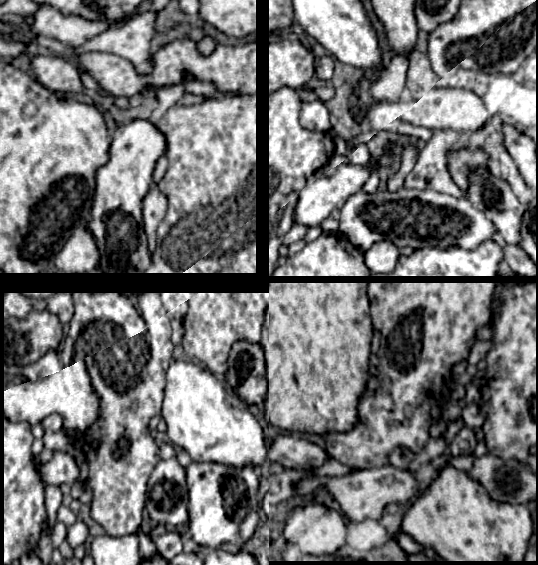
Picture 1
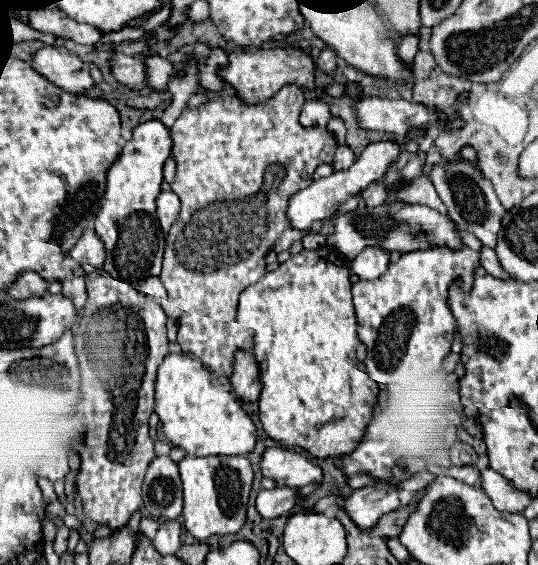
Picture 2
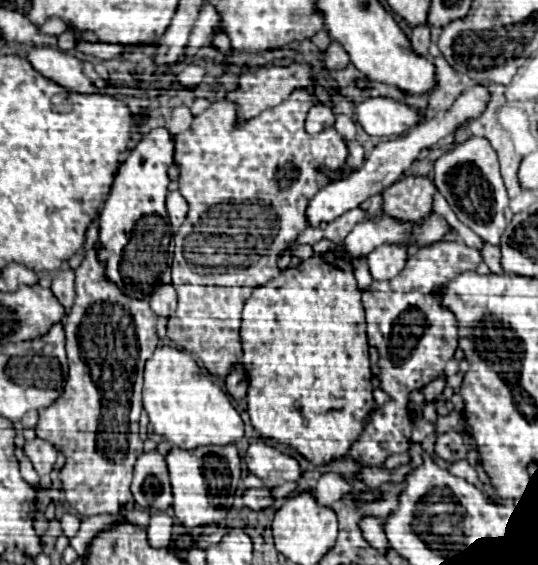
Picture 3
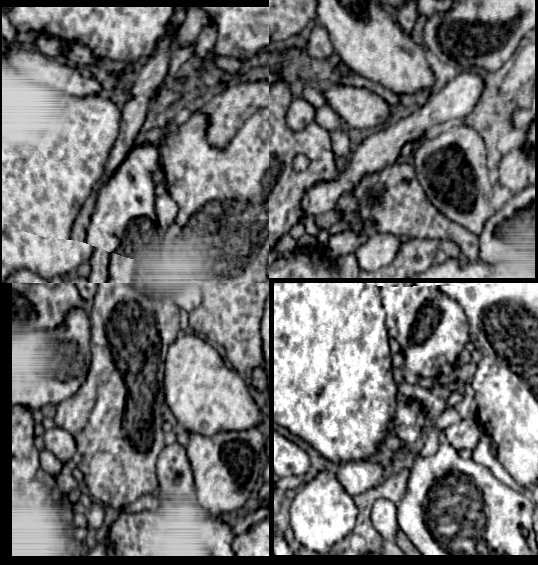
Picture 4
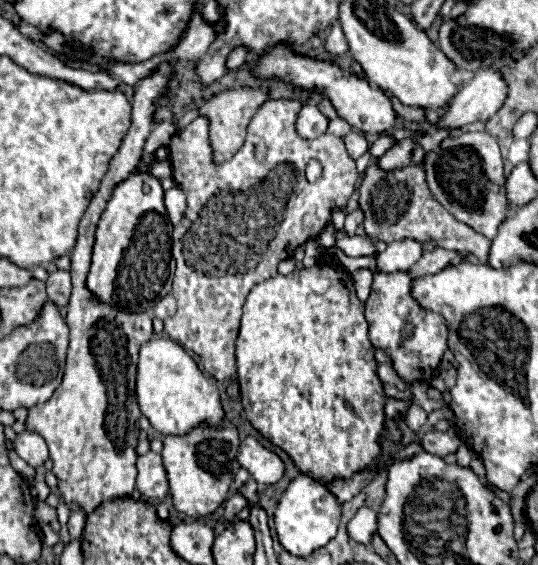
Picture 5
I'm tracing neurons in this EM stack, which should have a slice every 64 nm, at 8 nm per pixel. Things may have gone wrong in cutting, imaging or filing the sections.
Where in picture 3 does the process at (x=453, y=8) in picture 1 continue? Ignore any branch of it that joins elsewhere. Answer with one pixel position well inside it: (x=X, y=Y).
(x=452, y=1)

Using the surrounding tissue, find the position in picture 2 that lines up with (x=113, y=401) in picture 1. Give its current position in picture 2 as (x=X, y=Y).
(x=109, y=400)

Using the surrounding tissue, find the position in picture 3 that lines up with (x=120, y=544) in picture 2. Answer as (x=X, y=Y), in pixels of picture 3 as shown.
(x=111, y=541)

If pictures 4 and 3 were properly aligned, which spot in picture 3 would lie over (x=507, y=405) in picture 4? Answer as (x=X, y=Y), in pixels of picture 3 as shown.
(x=490, y=414)

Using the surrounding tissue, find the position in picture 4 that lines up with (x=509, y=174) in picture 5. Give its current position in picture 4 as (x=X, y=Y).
(x=493, y=167)

